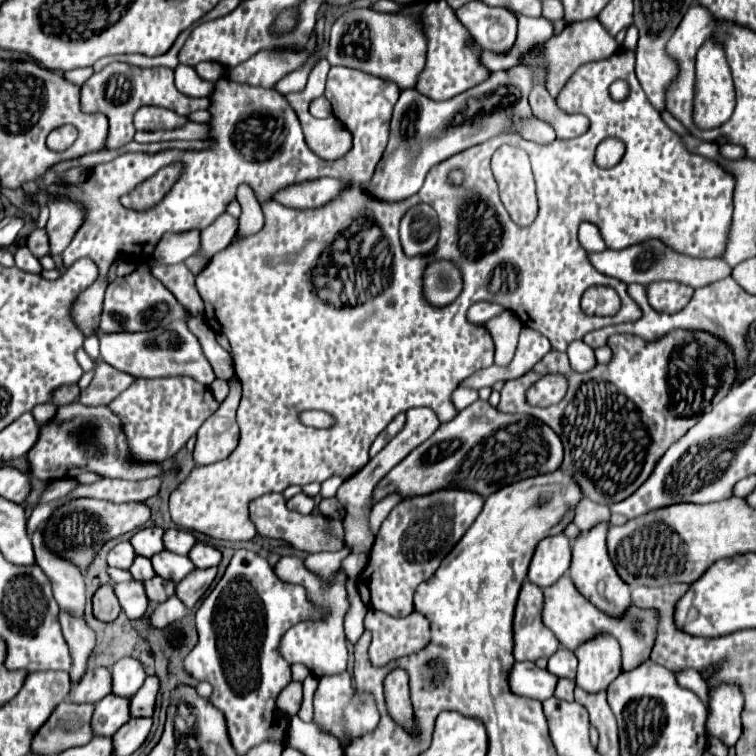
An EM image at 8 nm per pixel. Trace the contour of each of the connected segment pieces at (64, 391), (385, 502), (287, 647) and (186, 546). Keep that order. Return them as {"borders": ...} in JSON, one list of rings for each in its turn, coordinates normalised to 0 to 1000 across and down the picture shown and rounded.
{"borders":[[[[94,511],[94,513],[78,513],[78,519],[73,519],[73,532],[75,537],[95,533],[104,524],[104,511]]],[[[520,651],[517,656],[509,656],[507,661],[501,661],[493,669],[493,677],[491,677],[491,701],[493,701],[493,706],[499,706],[507,685],[512,685],[512,680],[517,677],[517,672],[525,669],[530,661],[533,661],[533,656],[528,656],[525,651]]],[[[377,735],[366,743],[364,749],[364,759],[382,772],[396,772],[401,778],[406,778],[406,791],[425,807],[430,807],[427,817],[422,820],[403,820],[398,825],[390,825],[382,836],[377,836],[374,847],[372,847],[372,868],[377,868],[377,873],[382,878],[398,876],[403,878],[414,894],[425,897],[425,894],[435,894],[435,892],[448,892],[459,884],[459,844],[454,836],[454,815],[459,807],[459,783],[456,783],[456,767],[459,762],[454,762],[454,757],[448,754],[443,767],[438,770],[435,778],[427,775],[427,767],[411,757],[406,757],[406,751],[401,749],[398,738],[390,735]]],[[[224,698],[224,701],[218,701],[218,706],[216,706],[216,722],[218,722],[218,728],[224,728],[224,730],[247,733],[255,720],[258,720],[258,709],[255,709],[253,704],[247,704],[247,701]]]]}

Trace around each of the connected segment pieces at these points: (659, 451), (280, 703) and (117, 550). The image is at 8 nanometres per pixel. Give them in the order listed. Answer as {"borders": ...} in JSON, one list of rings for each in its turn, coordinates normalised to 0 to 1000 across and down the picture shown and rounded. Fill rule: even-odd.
{"borders":[[[[898,434],[864,452],[856,452],[837,442],[811,442],[803,450],[803,458],[811,466],[808,476],[803,481],[790,481],[771,495],[763,495],[758,487],[753,487],[753,474],[747,471],[747,466],[729,463],[718,476],[708,481],[702,492],[684,503],[668,505],[663,516],[660,542],[679,548],[700,548],[729,563],[747,590],[747,608],[742,614],[742,622],[761,630],[761,635],[771,646],[774,659],[790,667],[808,669],[832,659],[861,630],[861,622],[872,611],[872,603],[877,603],[890,585],[896,585],[911,566],[917,566],[922,556],[933,545],[938,545],[951,529],[956,529],[970,513],[975,503],[975,479],[967,463],[956,455],[959,452],[954,447],[940,444],[933,437]],[[724,495],[745,495],[753,505],[750,521],[734,537],[708,540],[697,532],[694,521],[716,497]]],[[[385,902],[380,905],[369,921],[366,921],[366,937],[382,947],[393,944],[398,937],[398,905],[396,902]]],[[[157,717],[144,733],[142,733],[142,746],[152,751],[168,754],[173,749],[173,741],[179,738],[179,728],[173,725],[171,717]]]]}

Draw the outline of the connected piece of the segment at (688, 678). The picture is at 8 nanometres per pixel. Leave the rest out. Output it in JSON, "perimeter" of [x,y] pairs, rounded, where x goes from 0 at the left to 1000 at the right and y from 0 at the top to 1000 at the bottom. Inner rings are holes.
{"perimeter":[[[901,886],[898,892],[893,892],[893,897],[901,907],[919,913],[919,918],[927,921],[930,929],[935,929],[935,902],[930,902],[930,897],[922,886]]]}

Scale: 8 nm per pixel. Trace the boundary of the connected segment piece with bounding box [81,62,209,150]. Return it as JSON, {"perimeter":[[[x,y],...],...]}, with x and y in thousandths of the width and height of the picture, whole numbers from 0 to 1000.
{"perimeter":[[[149,82],[134,95],[123,98],[107,116],[107,146],[110,148],[136,148],[144,156],[144,183],[142,196],[160,196],[176,185],[179,167],[176,151],[187,140],[216,140],[239,153],[247,153],[258,146],[276,143],[276,130],[253,130],[239,124],[229,108],[226,90],[181,90]]]}

